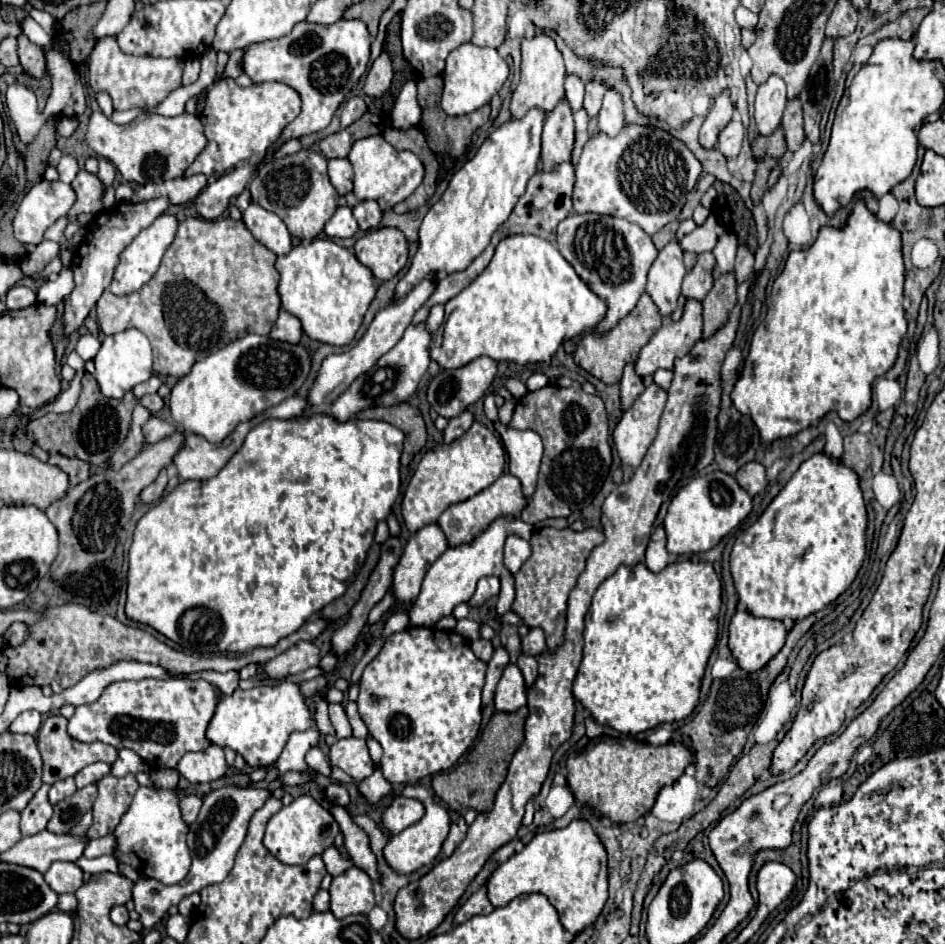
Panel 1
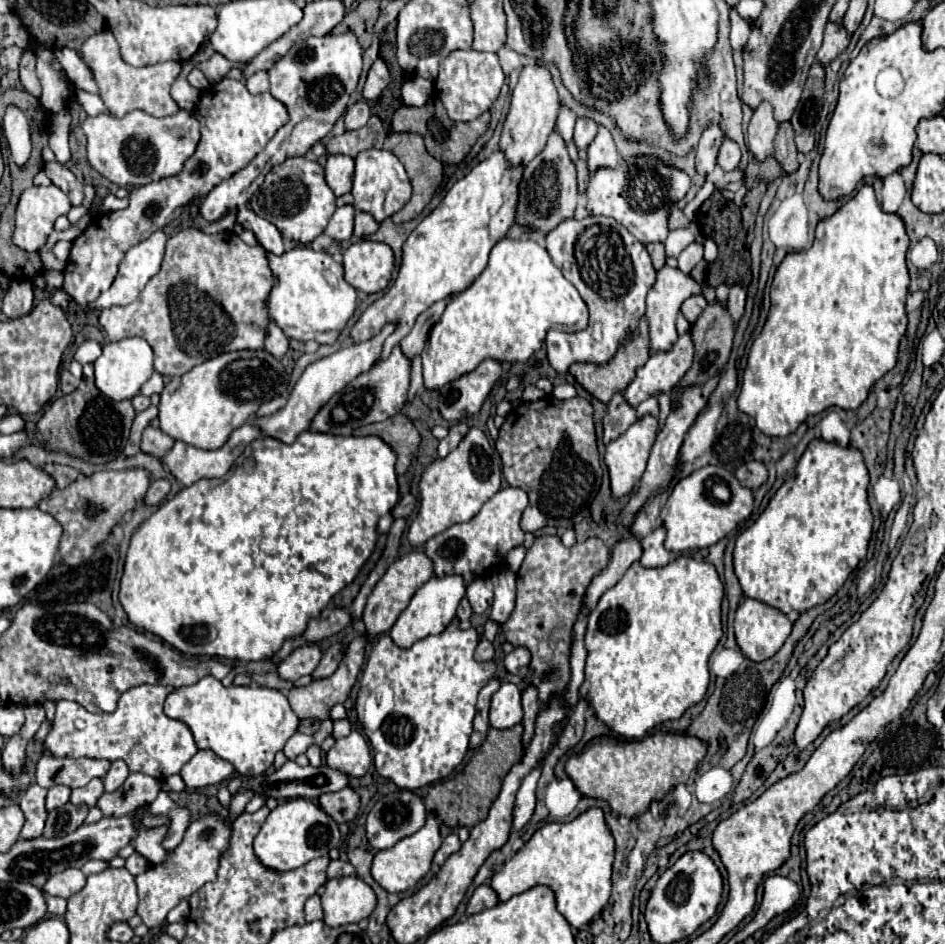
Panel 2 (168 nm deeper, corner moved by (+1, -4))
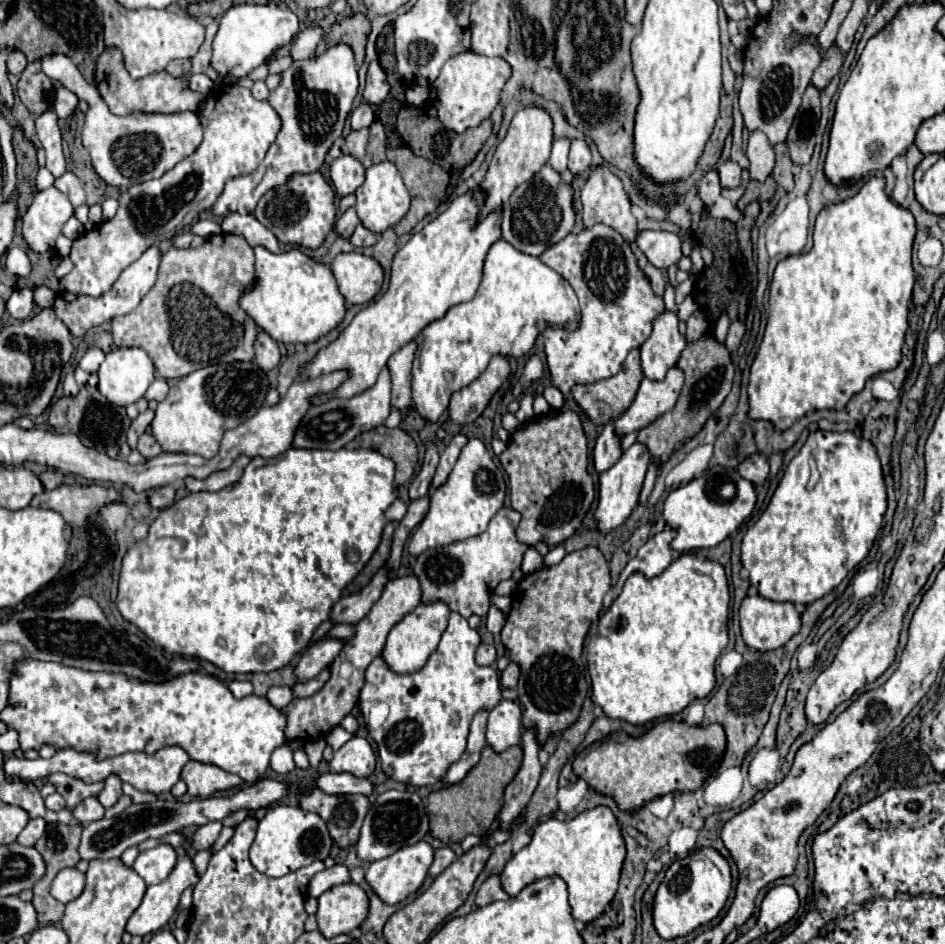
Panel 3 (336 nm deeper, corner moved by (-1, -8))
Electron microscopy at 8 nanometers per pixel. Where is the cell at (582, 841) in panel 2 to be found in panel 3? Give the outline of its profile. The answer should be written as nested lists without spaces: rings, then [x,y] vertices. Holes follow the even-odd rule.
[[[607,806],[585,810],[573,820],[549,818],[535,828],[533,840],[519,850],[501,872],[501,886],[509,896],[517,896],[525,886],[547,878],[561,876],[569,890],[573,918],[593,922],[617,892],[619,872],[625,858],[625,842],[613,812]]]

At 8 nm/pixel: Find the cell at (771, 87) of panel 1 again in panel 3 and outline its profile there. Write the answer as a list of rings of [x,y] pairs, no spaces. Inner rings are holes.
[[[761,130],[751,132],[749,142],[747,142],[747,158],[751,162],[749,174],[753,180],[763,182],[773,172],[775,152],[773,152],[773,146],[769,144],[767,136]]]

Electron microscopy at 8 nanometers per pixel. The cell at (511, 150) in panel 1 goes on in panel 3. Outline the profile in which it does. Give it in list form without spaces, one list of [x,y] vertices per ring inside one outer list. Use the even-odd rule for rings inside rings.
[[[481,188],[457,196],[445,212],[441,212],[421,232],[413,234],[411,240],[395,254],[387,294],[377,298],[375,304],[363,308],[335,342],[303,366],[303,378],[315,378],[341,368],[349,370],[349,378],[335,392],[313,398],[313,404],[321,404],[333,396],[355,396],[357,392],[371,388],[393,352],[417,338],[429,322],[445,316],[451,306],[467,302],[475,296],[483,276],[485,256],[489,248],[501,240],[503,210],[489,212],[483,220],[479,220],[485,198],[487,192]]]

